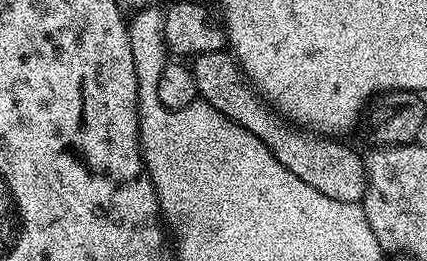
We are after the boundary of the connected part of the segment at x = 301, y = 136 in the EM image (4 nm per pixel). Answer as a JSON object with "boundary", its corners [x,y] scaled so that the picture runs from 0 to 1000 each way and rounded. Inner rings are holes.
{"boundary":[[[532,195],[487,199],[478,215],[461,215],[447,234],[445,257],[459,326],[468,349],[466,379],[480,383],[511,437],[539,452],[567,498],[585,498],[595,529],[611,536],[679,651],[679,667],[698,667],[717,713],[735,713],[745,743],[763,743],[763,759],[782,759],[782,774],[820,774],[843,782],[857,728],[857,667],[852,663],[852,617],[838,594],[831,598],[806,552],[794,552],[794,533],[770,529],[740,498],[724,498],[686,475],[667,456],[590,333],[560,241]]]}

